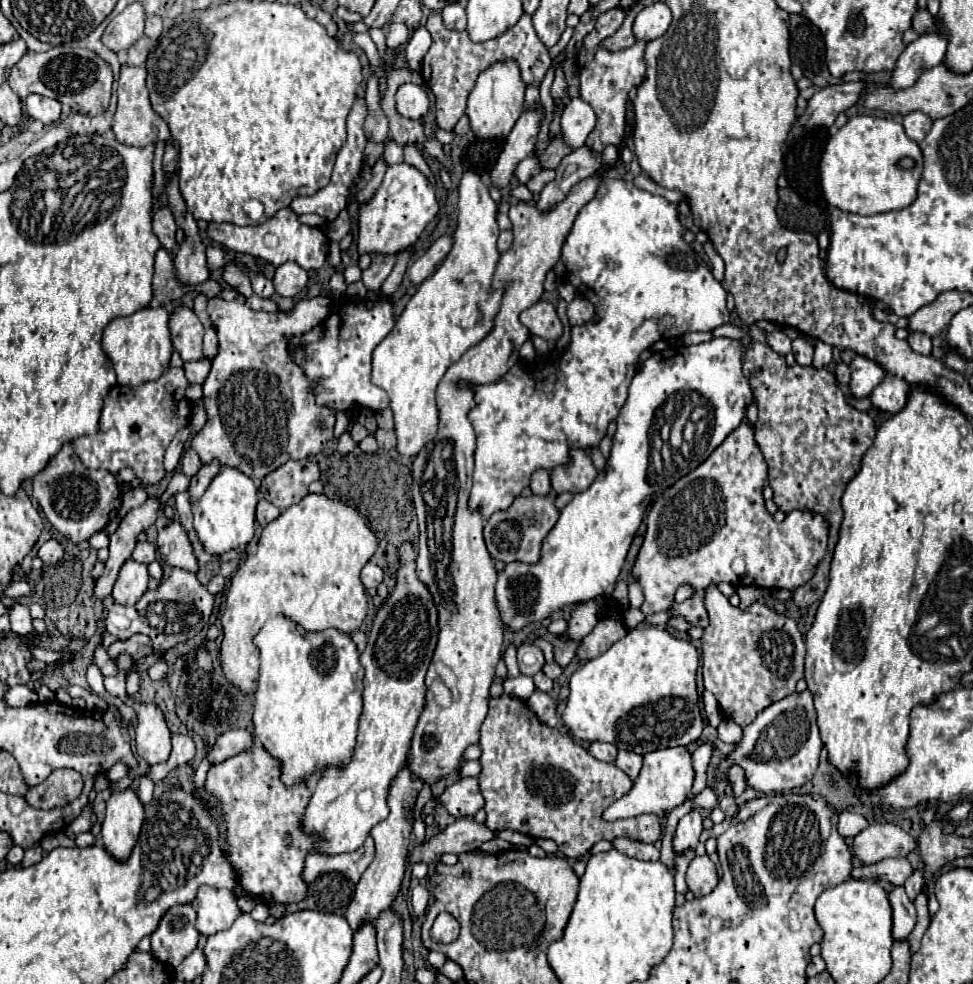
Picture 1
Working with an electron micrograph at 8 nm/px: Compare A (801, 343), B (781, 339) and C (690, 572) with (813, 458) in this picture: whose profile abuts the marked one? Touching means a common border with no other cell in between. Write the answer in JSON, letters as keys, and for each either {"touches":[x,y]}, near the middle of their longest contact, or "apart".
{"A":{"touches":[803,365]},"B":{"touches":[774,350]},"C":{"touches":[827,540]}}

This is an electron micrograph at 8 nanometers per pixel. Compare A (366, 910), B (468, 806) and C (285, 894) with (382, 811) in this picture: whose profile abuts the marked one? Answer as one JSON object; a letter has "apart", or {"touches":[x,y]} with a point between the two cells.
{"A":{"touches":[387,800]},"B":"apart","C":{"touches":[305,828]}}

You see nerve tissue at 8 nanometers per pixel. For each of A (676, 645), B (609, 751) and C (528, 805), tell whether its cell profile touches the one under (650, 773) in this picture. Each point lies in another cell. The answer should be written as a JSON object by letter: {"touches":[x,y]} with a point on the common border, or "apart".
{"A":{"touches":[664,748]},"B":"apart","C":{"touches":[626,817]}}

